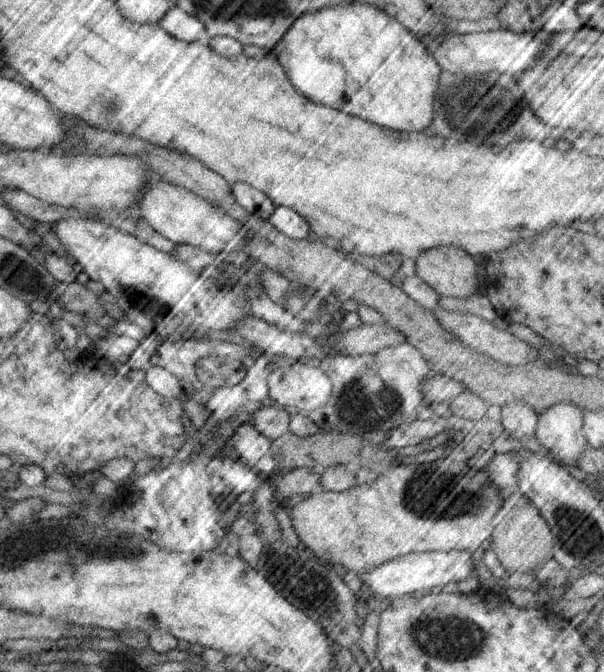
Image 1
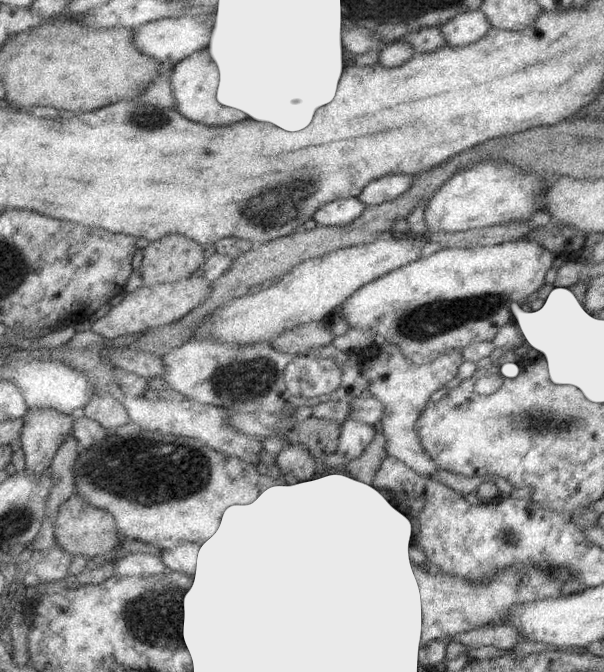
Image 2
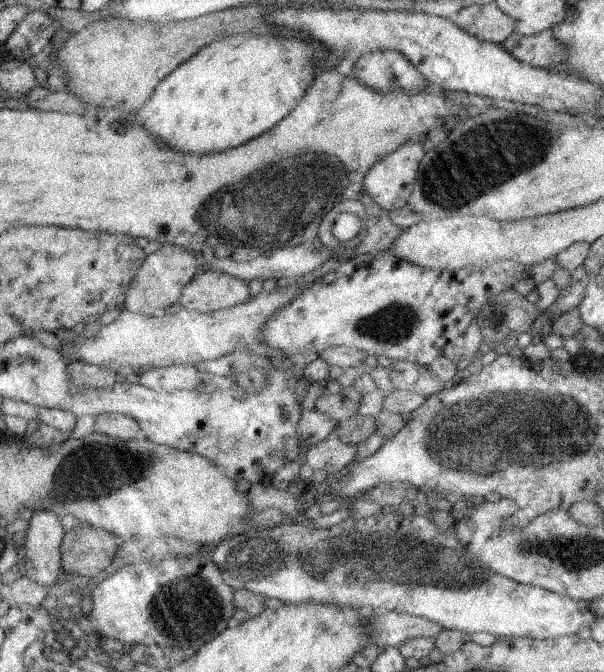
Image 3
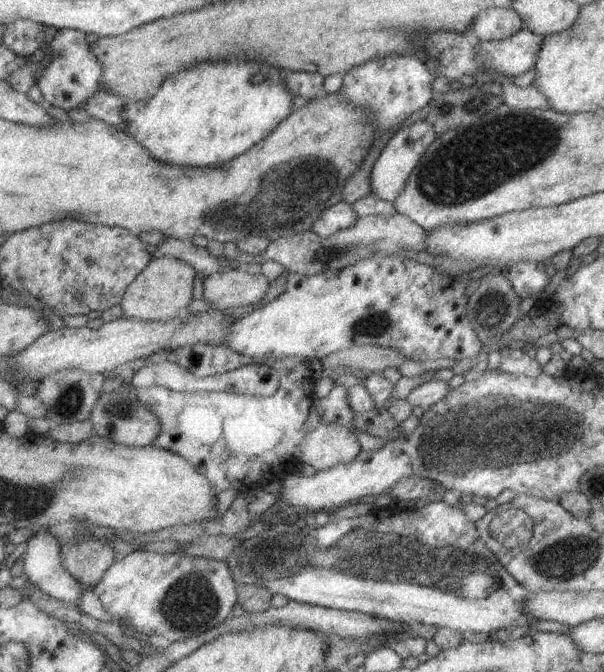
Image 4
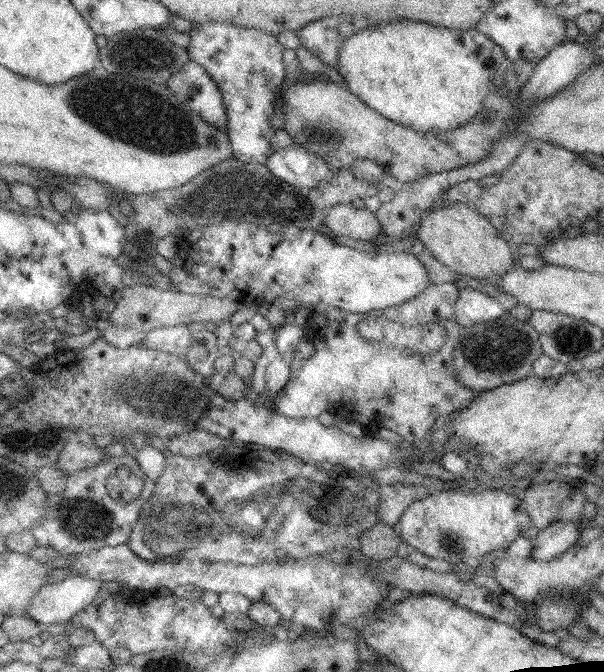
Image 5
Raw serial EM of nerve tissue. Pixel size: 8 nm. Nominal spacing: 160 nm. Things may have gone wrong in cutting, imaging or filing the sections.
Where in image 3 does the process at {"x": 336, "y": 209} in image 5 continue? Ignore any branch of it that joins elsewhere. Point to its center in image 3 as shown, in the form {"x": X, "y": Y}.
{"x": 211, "y": 291}

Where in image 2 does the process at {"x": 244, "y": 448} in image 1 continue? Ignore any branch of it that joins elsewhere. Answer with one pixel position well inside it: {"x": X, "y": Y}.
{"x": 353, "y": 439}

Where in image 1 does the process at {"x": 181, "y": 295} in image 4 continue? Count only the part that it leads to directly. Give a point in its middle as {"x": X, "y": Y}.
{"x": 450, "y": 271}

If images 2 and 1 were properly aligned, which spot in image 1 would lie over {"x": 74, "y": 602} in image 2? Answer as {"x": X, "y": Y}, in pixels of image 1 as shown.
{"x": 522, "y": 630}

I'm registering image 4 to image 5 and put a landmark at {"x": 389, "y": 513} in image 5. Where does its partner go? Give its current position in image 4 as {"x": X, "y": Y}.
{"x": 249, "y": 567}

